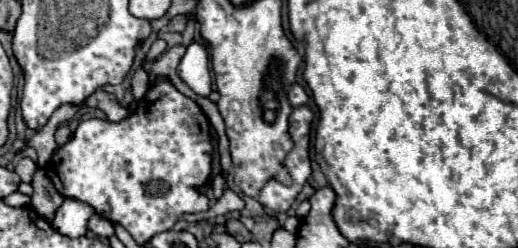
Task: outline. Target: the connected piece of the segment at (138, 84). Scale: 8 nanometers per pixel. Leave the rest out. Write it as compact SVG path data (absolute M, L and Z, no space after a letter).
M143 67L135 72L131 82L131 89L136 101L142 100L146 95L147 90L149 89L149 78L148 73Z

